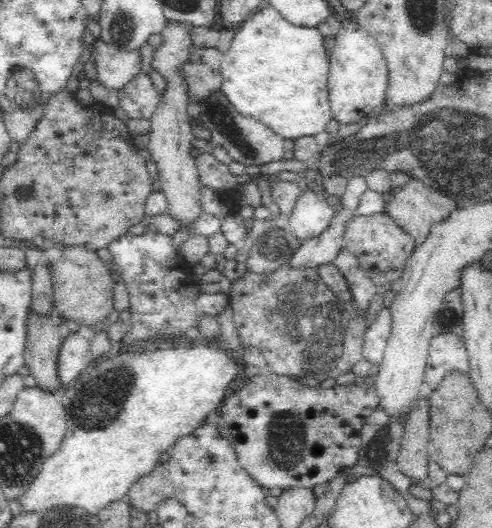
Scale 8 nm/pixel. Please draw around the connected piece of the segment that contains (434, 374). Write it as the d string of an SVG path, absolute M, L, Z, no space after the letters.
M455 332L439 334L430 341L424 383L435 390L453 370L469 373L470 363L464 339Z

